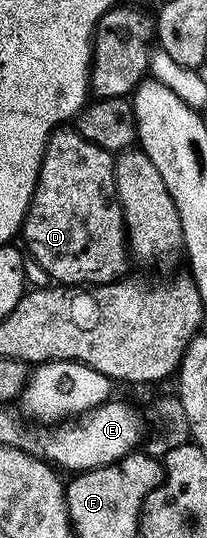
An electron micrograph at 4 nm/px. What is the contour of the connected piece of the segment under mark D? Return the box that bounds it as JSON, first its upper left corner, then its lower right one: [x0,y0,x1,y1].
[23,126,127,284]

